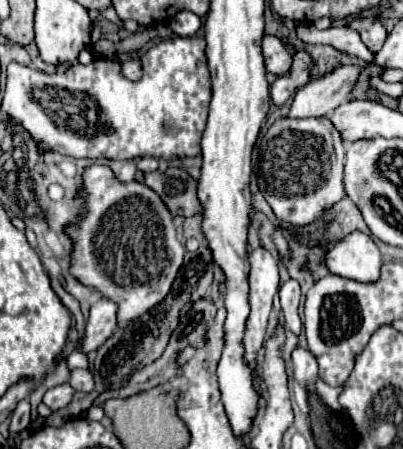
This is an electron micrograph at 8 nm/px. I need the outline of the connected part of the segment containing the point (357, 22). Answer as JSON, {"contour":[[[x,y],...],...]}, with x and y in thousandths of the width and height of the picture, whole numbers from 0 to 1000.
{"contour":[[[883,36],[864,45],[864,62],[883,67],[918,116],[938,116],[958,89],[958,62],[943,36]]]}

